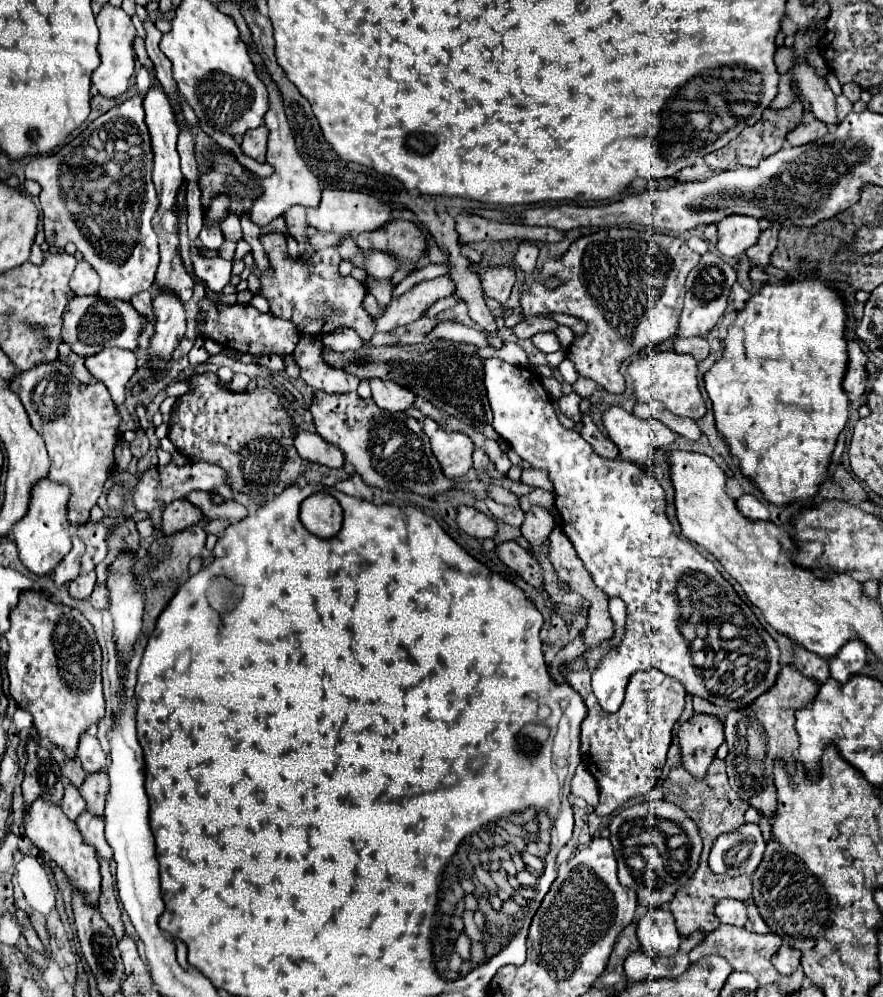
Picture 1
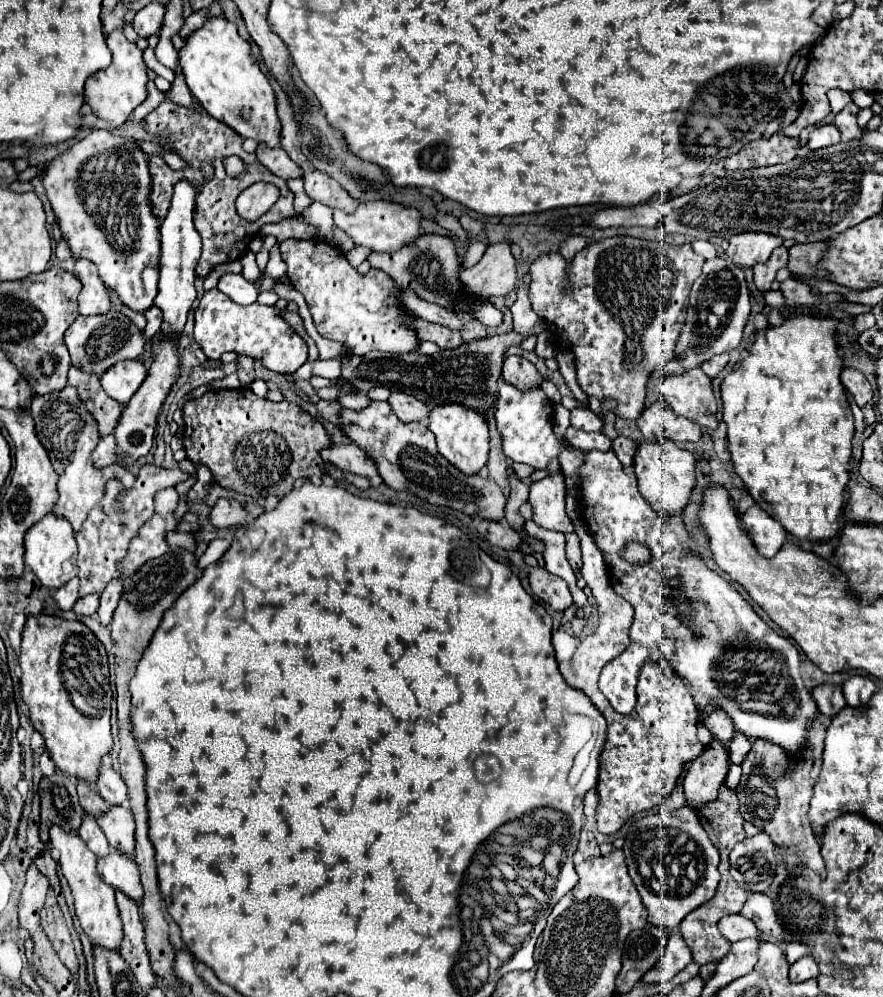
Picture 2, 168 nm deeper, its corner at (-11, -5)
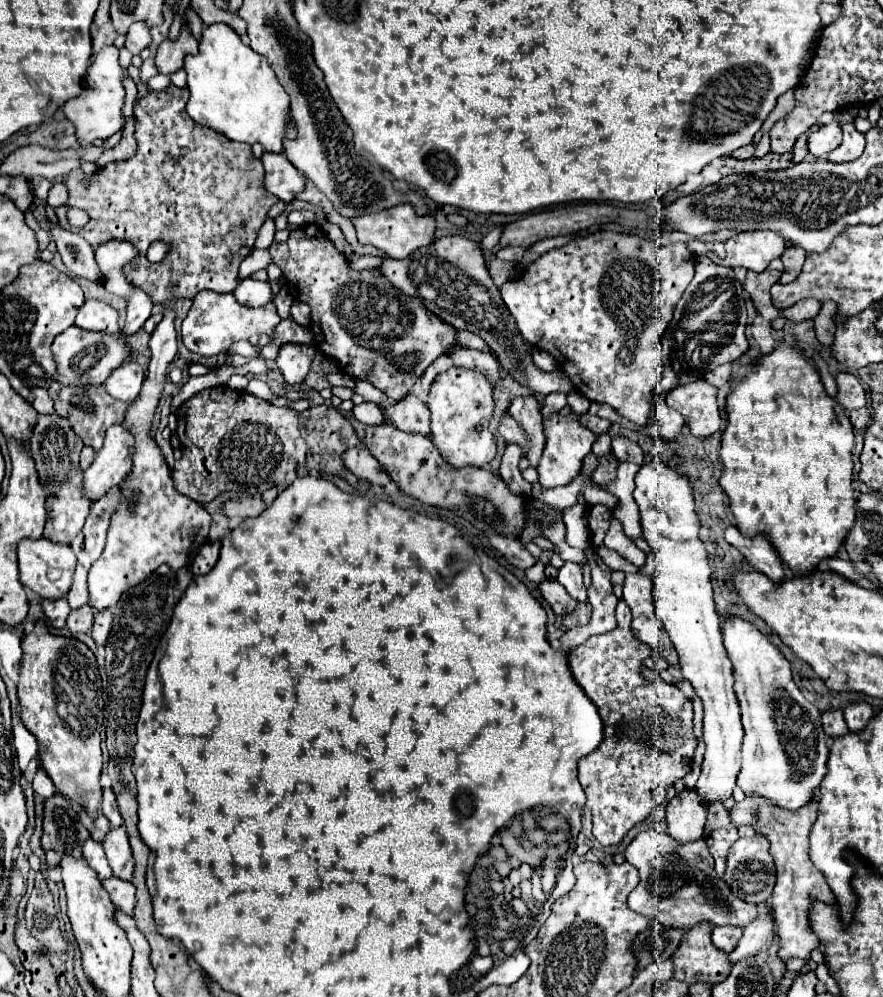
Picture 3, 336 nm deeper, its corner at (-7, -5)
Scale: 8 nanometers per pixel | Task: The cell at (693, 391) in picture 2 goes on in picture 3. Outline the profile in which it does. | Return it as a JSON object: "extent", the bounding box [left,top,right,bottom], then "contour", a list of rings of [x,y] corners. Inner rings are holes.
{"extent":[666,379,720,439],"contour":[[[704,379],[692,381],[690,385],[680,385],[672,389],[666,397],[668,405],[682,413],[690,433],[698,439],[712,437],[720,425],[720,411],[716,403],[718,389]]]}

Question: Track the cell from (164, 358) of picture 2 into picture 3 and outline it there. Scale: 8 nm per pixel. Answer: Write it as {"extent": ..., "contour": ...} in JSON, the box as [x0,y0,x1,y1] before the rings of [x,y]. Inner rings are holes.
{"extent":[84,425,134,501],"contour":[[[114,425],[106,433],[104,447],[96,453],[94,463],[84,471],[84,497],[88,501],[98,501],[118,487],[132,469],[134,437],[124,429],[124,425]]]}

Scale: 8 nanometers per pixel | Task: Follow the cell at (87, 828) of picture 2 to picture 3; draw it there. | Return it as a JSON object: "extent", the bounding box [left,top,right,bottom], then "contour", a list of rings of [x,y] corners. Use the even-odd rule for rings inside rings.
{"extent":[84,839,114,881],"contour":[[[88,839],[88,841],[84,843],[84,859],[86,859],[88,865],[98,873],[98,879],[100,879],[100,881],[104,881],[104,879],[108,879],[108,877],[114,875],[112,869],[110,869],[110,865],[108,865],[108,861],[106,861],[102,843],[96,843],[96,841]]]}

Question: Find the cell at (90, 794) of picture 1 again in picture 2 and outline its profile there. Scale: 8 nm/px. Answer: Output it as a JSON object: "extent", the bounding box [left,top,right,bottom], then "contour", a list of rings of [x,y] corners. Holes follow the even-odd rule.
{"extent":[96,805,134,857],"contour":[[[112,805],[106,813],[96,817],[110,847],[132,857],[134,853],[134,817],[128,805]]]}

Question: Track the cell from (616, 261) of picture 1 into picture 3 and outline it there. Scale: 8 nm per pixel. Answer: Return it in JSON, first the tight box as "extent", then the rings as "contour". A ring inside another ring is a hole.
{"extent":[500,231,696,427],"contour":[[[598,231],[598,233],[590,233],[586,237],[576,237],[574,241],[566,243],[564,247],[550,249],[548,253],[544,253],[542,257],[538,257],[534,263],[530,263],[520,279],[510,281],[510,283],[504,283],[500,287],[500,293],[502,293],[502,299],[504,299],[506,307],[508,307],[508,311],[516,319],[516,325],[518,325],[522,337],[530,345],[548,351],[558,361],[558,365],[562,367],[562,371],[570,377],[570,381],[572,381],[572,385],[574,385],[574,389],[578,393],[582,393],[590,401],[610,405],[620,417],[628,419],[630,423],[634,423],[638,427],[644,427],[644,425],[648,425],[652,421],[652,415],[654,415],[652,413],[652,391],[658,385],[660,375],[662,375],[662,359],[660,359],[658,351],[654,349],[654,345],[656,345],[658,337],[664,335],[664,331],[668,329],[668,323],[672,319],[672,311],[674,311],[676,303],[680,301],[682,293],[686,291],[686,287],[690,285],[692,277],[694,277],[694,263],[696,263],[696,259],[686,249],[684,243],[660,245],[658,241],[642,239],[638,235],[622,235],[622,233],[614,233],[614,231]]]}

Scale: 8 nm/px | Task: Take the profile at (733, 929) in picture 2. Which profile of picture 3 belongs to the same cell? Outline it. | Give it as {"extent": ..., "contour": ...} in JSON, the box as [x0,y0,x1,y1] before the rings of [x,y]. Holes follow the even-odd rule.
{"extent":[712,925,742,953],"contour":[[[732,925],[712,929],[712,943],[714,943],[716,949],[720,949],[724,953],[730,953],[736,947],[740,937],[742,937],[742,929],[732,927]]]}

